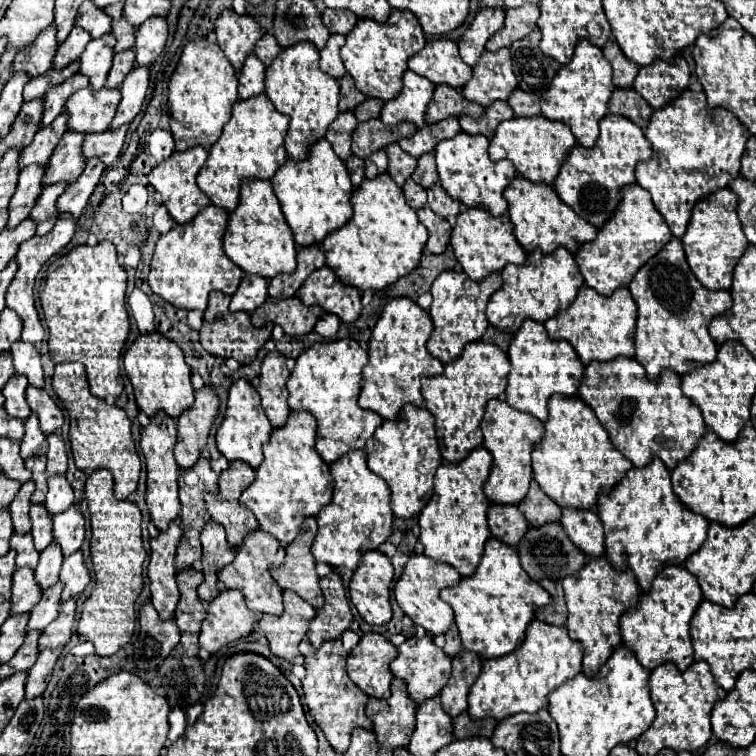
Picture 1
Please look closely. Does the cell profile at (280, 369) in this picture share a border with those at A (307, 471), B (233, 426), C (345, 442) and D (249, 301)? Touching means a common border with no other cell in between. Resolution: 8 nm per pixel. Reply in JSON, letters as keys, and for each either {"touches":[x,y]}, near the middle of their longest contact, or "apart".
{"A":{"touches":[283,424]},"B":{"touches":[264,410]},"C":{"touches":[287,393]},"D":"apart"}

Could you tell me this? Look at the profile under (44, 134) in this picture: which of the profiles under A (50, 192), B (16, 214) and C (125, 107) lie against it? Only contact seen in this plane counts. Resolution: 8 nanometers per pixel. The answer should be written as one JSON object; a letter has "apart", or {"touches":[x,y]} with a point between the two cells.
{"A":"apart","B":{"touches":[35,163]},"C":"apart"}

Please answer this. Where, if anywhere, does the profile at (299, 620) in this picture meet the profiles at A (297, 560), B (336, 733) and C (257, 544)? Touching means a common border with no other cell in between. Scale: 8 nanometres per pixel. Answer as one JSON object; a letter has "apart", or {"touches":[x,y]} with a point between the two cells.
{"A":{"touches":[302,598]},"B":{"touches":[299,652]},"C":{"touches":[282,611]}}

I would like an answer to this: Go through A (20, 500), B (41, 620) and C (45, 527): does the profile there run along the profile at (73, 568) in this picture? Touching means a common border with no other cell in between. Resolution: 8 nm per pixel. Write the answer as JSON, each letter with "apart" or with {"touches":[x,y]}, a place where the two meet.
{"A":"apart","B":{"touches":[62,590]},"C":"apart"}

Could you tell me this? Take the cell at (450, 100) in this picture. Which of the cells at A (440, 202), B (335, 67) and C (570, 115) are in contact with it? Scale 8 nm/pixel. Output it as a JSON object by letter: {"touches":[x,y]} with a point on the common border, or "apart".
{"A":"apart","B":"apart","C":"apart"}

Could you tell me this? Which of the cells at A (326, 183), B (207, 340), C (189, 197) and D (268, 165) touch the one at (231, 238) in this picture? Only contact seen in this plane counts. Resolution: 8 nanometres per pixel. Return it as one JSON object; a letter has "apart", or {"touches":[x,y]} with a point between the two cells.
{"A":{"touches":[283,214]},"B":"apart","C":"apart","D":{"touches":[240,189]}}

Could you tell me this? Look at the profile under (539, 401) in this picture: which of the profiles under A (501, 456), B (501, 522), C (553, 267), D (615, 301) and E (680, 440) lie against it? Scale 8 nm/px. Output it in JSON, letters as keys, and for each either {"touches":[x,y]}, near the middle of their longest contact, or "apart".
{"A":{"touches":[523,412]},"B":"apart","C":{"touches":[525,320]},"D":{"touches":[564,340]},"E":{"touches":[581,380]}}

